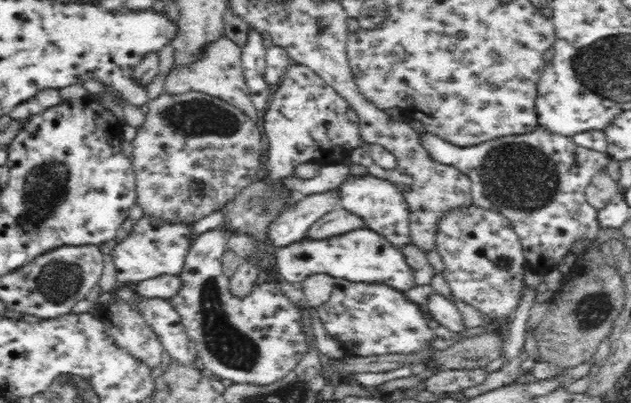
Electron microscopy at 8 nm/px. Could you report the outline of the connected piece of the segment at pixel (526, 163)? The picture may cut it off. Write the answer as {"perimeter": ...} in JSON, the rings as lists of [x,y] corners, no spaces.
{"perimeter":[[[537,128],[530,133],[525,133],[522,135],[511,135],[511,136],[502,136],[490,141],[485,141],[479,143],[478,145],[471,146],[458,146],[452,145],[450,142],[442,139],[431,133],[420,133],[420,143],[422,147],[426,149],[429,153],[429,156],[438,163],[442,163],[444,165],[450,165],[465,173],[468,178],[472,181],[472,200],[473,204],[481,207],[482,209],[492,209],[497,210],[498,213],[501,213],[513,226],[514,231],[518,234],[520,238],[523,254],[526,258],[527,269],[533,270],[536,273],[541,273],[545,275],[548,273],[552,267],[556,267],[559,261],[562,261],[562,258],[568,253],[572,252],[572,245],[576,243],[576,241],[587,241],[587,243],[592,244],[596,239],[596,235],[598,235],[598,230],[601,228],[600,224],[598,224],[598,216],[597,211],[587,202],[586,200],[586,189],[588,185],[592,182],[592,179],[595,177],[594,173],[598,173],[600,169],[606,169],[608,167],[608,163],[610,163],[611,157],[602,152],[596,152],[591,149],[586,149],[585,147],[580,147],[576,145],[571,136],[563,136],[558,135],[556,133],[547,132],[544,129]]]}

